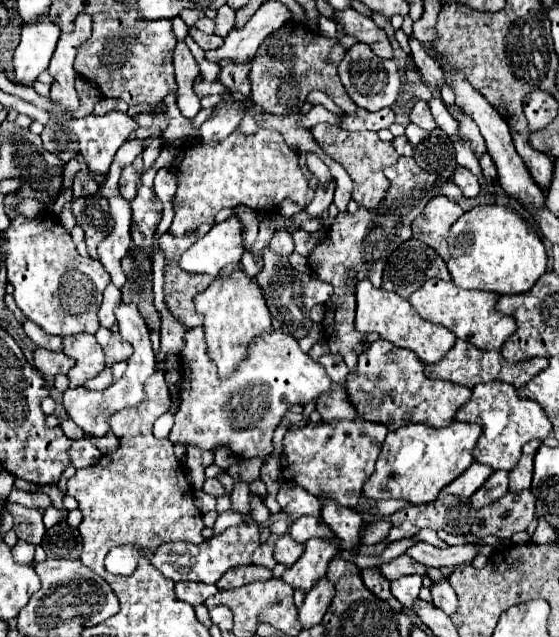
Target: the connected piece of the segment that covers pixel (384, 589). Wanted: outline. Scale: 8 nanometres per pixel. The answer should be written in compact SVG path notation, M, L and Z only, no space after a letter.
M364 569L364 571L362 571L362 581L364 581L364 585L366 585L370 591L374 591L380 599L388 601L396 611L402 611L402 609L404 609L404 607L398 605L398 601L392 597L392 593L390 593L390 581L386 581L386 577L382 577L380 569L374 569L374 571Z

